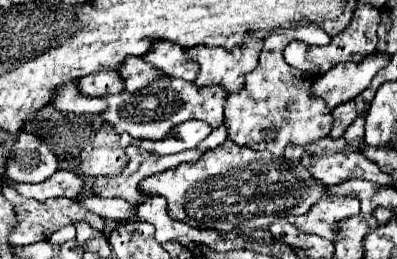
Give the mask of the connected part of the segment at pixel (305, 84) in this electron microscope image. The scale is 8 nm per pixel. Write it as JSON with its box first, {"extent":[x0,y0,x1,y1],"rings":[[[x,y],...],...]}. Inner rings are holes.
{"extent":[224,27,332,155],"rings":[[[296,27],[272,33],[264,41],[258,67],[246,75],[244,89],[230,95],[224,105],[224,125],[228,127],[230,139],[234,143],[254,151],[268,149],[274,155],[282,155],[288,143],[306,145],[310,141],[328,137],[332,129],[332,111],[320,97],[312,95],[313,78],[300,78],[300,73],[296,73],[296,69],[284,61],[282,52],[290,41],[302,41],[306,45],[328,45],[330,37],[300,37]]]}

